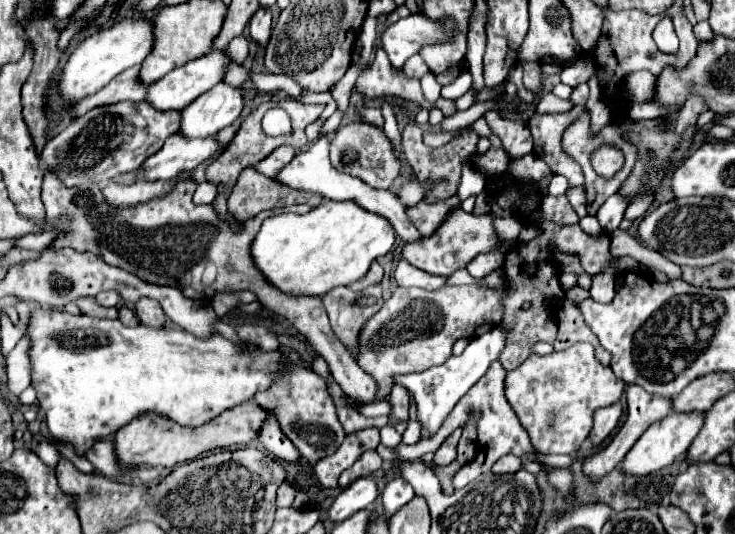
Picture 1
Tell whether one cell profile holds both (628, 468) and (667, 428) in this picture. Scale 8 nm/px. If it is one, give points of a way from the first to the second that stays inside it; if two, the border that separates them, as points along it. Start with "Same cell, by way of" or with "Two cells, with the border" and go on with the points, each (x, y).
Same cell, by way of (639, 452)

